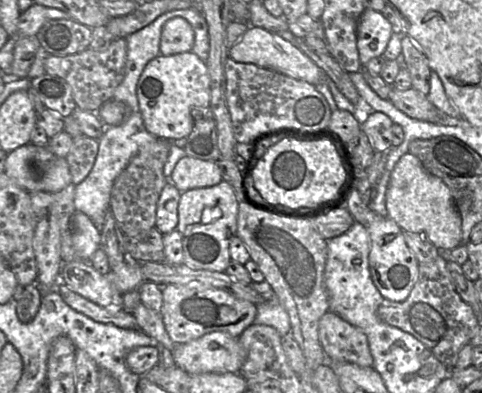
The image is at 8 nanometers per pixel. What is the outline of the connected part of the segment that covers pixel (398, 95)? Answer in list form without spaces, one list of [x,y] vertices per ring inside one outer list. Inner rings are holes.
[[[391,87],[389,100],[392,104],[411,118],[430,123],[438,122],[438,108],[436,108],[426,95],[414,88],[398,89]]]

